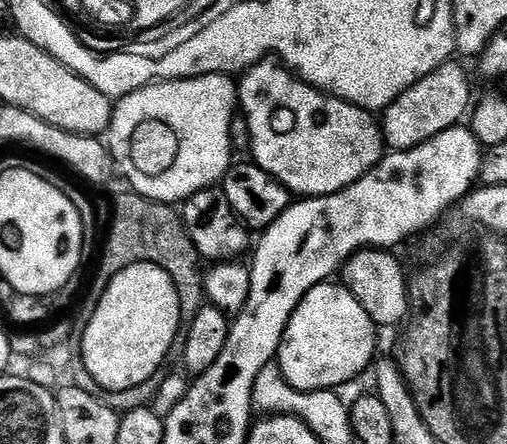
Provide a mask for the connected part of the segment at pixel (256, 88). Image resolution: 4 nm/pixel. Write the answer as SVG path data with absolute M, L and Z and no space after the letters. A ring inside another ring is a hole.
M281 61L258 62L249 68L251 70L243 78L236 98L248 119L253 161L286 190L298 186L298 196L340 194L349 191L353 182L360 181L381 160L382 134L374 127L375 115L351 102L342 106L342 110L334 110L334 118L354 118L354 122L350 122L350 126L338 126L338 122L334 122L334 134L346 134L346 138L369 138L368 150L274 150L274 118L278 118L278 138L282 138L282 126L286 126L286 134L322 134L322 130L330 130L326 122L318 122L318 114L326 118L327 95L296 76L295 71ZM263 108L274 114L274 118L252 117ZM294 110L298 110L298 118L294 118ZM282 118L294 118L294 122L282 122ZM302 118L314 118L314 122L302 122Z

